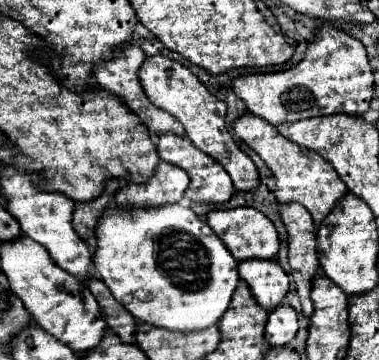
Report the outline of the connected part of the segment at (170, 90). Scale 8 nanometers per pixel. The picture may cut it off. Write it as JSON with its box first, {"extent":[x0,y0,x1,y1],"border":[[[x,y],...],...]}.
{"extent":[140,55,260,191],"border":[[[156,55],[156,57],[146,57],[146,61],[142,63],[140,67],[140,83],[148,95],[148,99],[168,111],[170,115],[174,115],[186,129],[186,135],[188,139],[200,149],[204,151],[206,155],[210,155],[212,159],[216,159],[226,171],[228,175],[232,177],[232,183],[236,187],[236,191],[252,191],[260,185],[260,179],[258,179],[258,169],[256,165],[252,163],[252,159],[240,151],[240,147],[232,141],[228,129],[226,129],[226,103],[216,99],[200,81],[198,77],[188,69],[184,67],[182,63],[178,61],[172,61],[168,57],[162,57],[162,55]]]}

